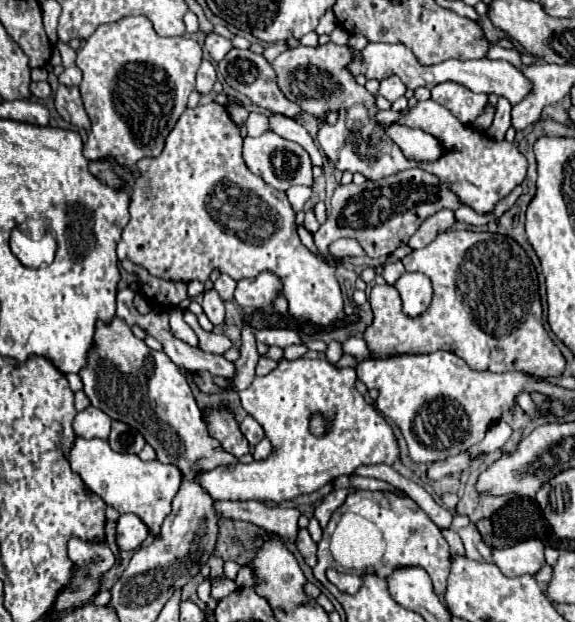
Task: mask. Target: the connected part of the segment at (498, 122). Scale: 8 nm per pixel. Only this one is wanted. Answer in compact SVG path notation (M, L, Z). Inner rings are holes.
M503 96L499 98L497 106L501 106L501 108L497 108L497 112L495 112L495 120L493 120L491 128L487 130L487 134L489 134L493 140L503 140L507 128L511 126L511 108L513 108L513 106L511 106L509 100L505 100Z

